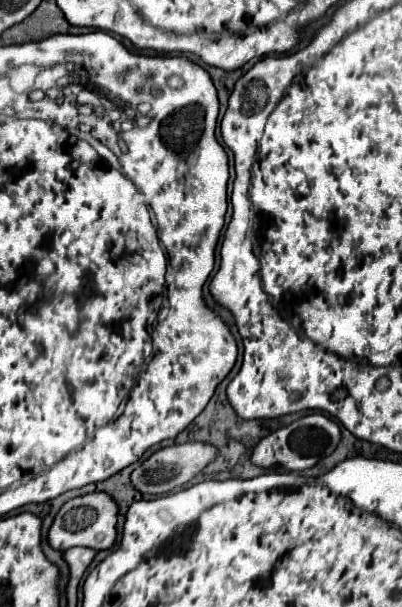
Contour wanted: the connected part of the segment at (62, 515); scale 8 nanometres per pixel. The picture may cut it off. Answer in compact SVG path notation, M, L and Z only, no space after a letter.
M92 492L86 496L72 498L54 516L54 522L48 530L48 544L60 552L74 546L106 550L116 542L116 512L118 512L116 502L104 492Z

